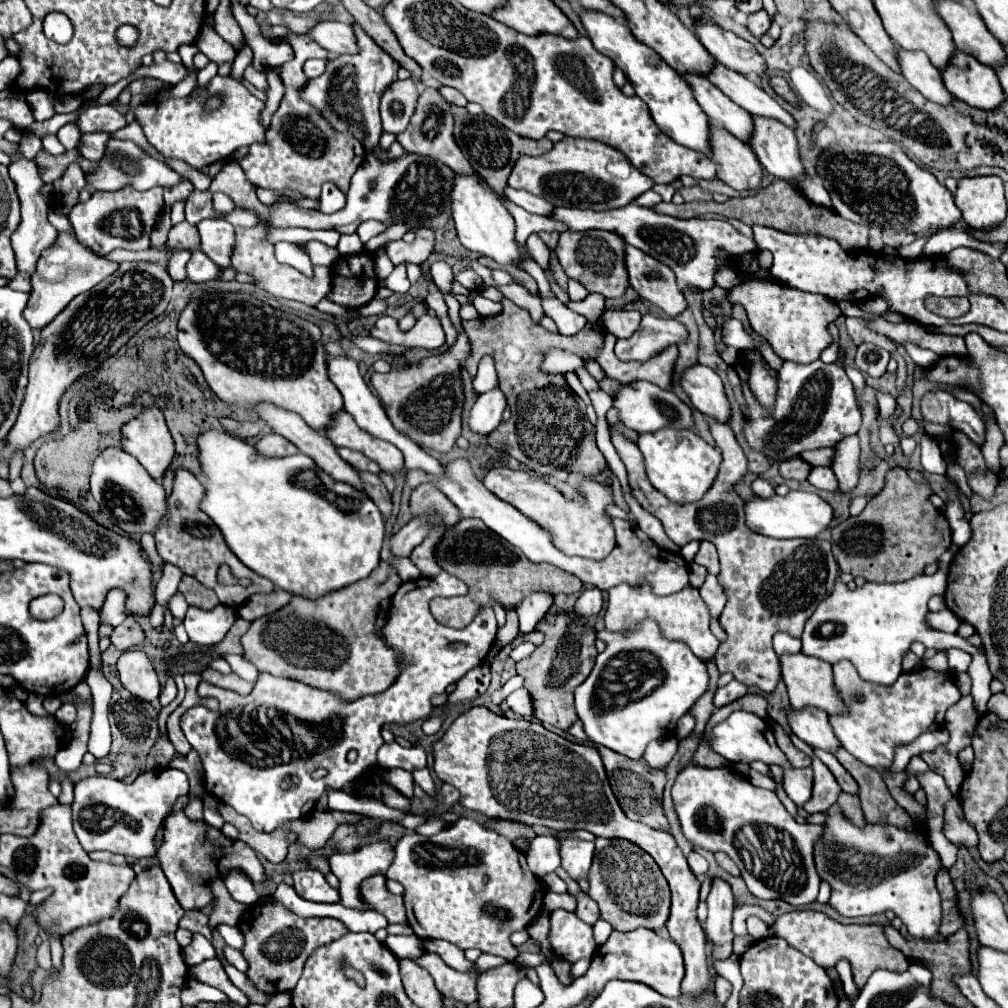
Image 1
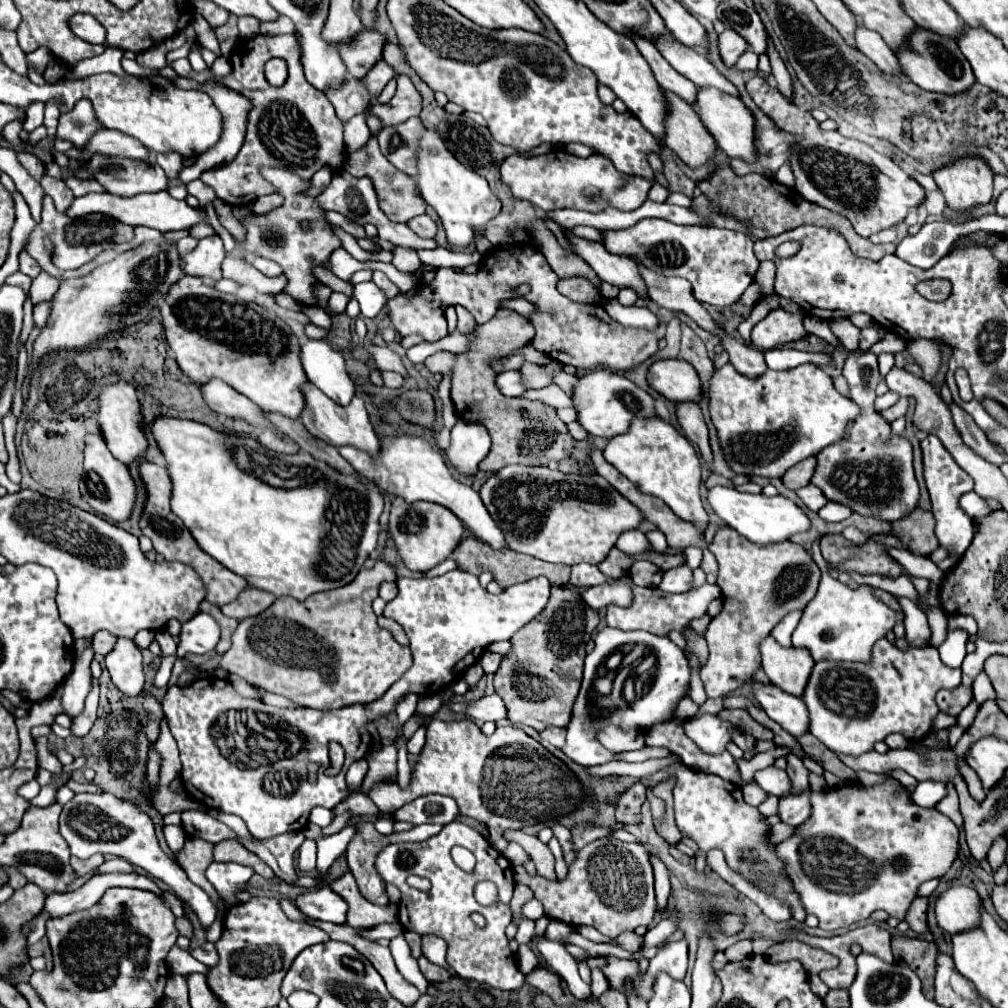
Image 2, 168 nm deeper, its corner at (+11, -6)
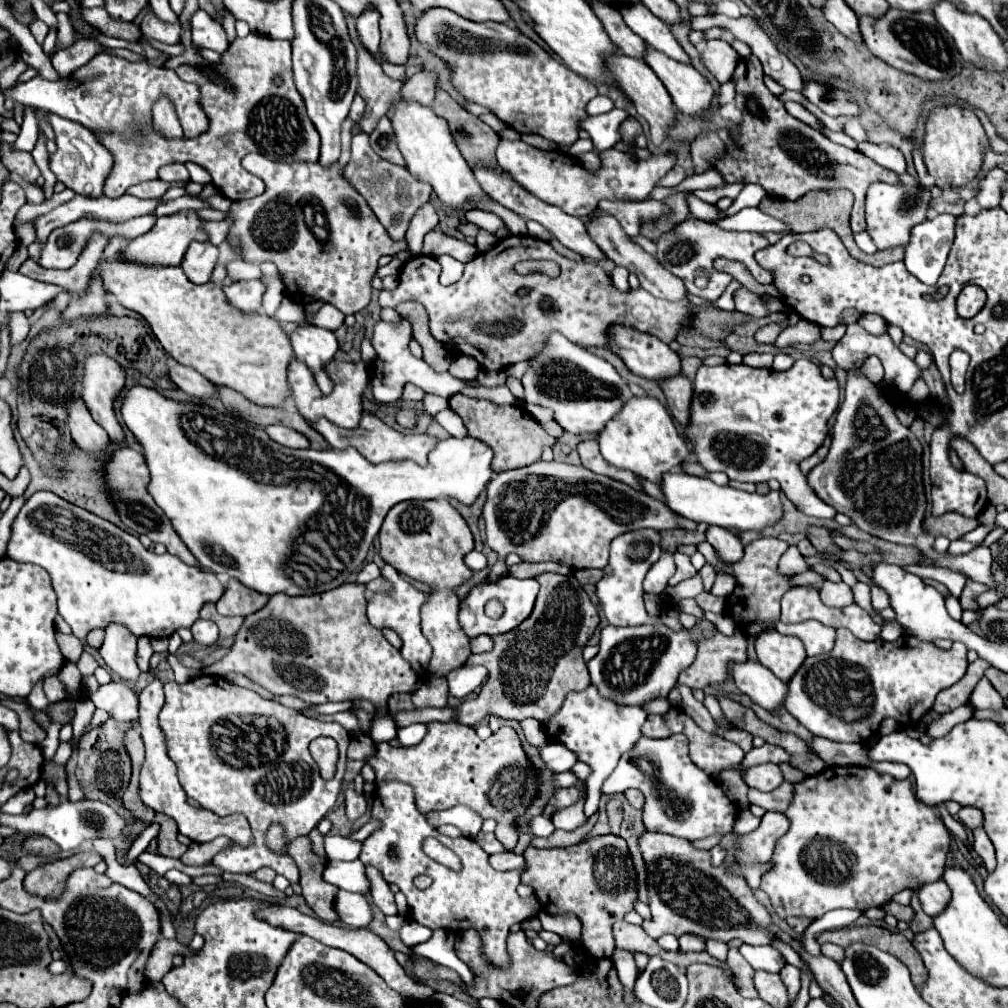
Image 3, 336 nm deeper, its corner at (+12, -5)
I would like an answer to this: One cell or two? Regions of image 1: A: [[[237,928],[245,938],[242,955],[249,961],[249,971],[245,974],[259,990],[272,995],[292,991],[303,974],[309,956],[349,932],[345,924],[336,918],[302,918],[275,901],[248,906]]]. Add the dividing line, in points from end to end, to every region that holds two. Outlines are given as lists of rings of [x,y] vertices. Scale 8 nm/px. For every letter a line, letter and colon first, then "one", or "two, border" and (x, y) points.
A: one

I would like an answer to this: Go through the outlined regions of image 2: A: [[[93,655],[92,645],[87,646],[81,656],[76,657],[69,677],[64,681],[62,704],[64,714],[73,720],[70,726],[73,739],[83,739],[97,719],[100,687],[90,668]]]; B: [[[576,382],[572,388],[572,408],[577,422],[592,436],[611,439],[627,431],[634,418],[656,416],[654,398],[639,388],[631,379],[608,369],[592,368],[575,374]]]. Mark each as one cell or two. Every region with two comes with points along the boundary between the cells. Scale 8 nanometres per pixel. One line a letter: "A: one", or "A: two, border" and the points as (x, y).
A: two, border (94, 679), (92, 688), (84, 699), (82, 710), (72, 719)
B: one

